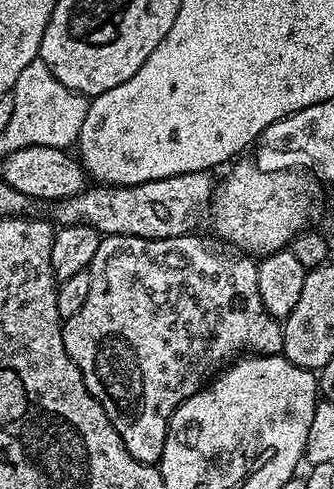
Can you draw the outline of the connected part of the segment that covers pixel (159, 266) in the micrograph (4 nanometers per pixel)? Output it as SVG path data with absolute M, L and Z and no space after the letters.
M128 235L103 236L100 248L96 250L96 255L89 268L92 275L92 287L88 290L88 299L84 302L84 307L80 307L80 311L76 311L76 315L65 318L62 327L64 347L70 358L76 363L88 391L98 400L100 407L104 407L112 427L116 427L120 439L124 439L124 447L128 447L130 454L144 465L154 465L161 462L170 416L189 397L199 393L207 382L223 368L224 363L237 358L239 355L272 357L282 352L282 344L284 343L283 322L272 316L264 307L264 303L260 301L258 261L253 256L241 251L222 253L223 246L221 244L215 243L213 240L210 240L211 242L205 241L204 238L198 236L187 235L184 237L169 237L168 239L140 239Z

